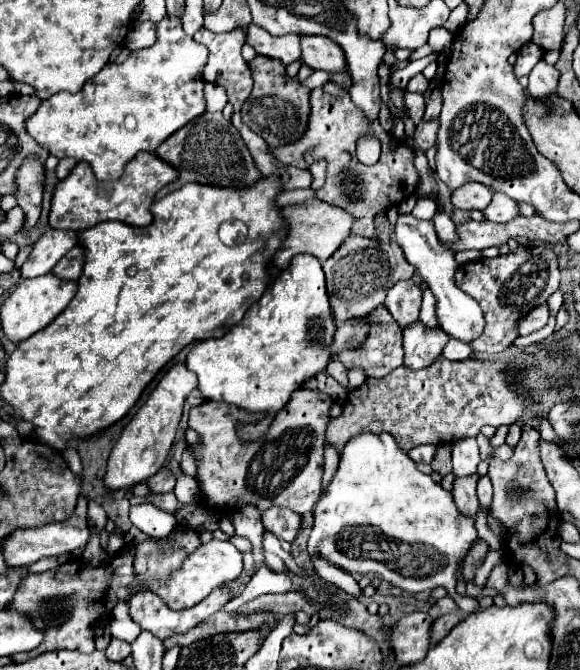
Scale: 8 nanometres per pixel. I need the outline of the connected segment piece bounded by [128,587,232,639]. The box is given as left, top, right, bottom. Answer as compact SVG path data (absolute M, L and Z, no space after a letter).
M216 587L200 605L196 605L196 607L192 607L192 609L186 609L186 611L172 611L172 609L168 609L168 605L166 605L158 595L152 595L152 593L134 593L134 595L128 599L128 607L130 607L130 617L132 617L132 621L136 621L142 631L150 631L150 633L156 635L156 637L166 639L166 637L170 637L170 635L186 633L188 629L196 627L200 621L204 621L206 617L210 617L212 613L216 613L220 607L224 607L230 599L232 599L232 595L230 595L228 589Z

